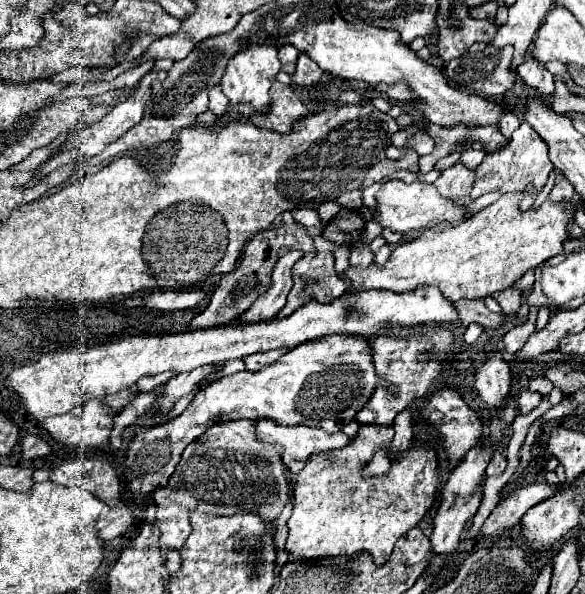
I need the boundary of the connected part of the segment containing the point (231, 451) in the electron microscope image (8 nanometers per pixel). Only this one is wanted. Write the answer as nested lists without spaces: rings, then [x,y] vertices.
[[[249,419],[215,423],[195,443],[187,445],[175,473],[167,487],[153,493],[157,505],[155,523],[161,531],[161,553],[169,573],[177,573],[181,565],[179,549],[189,535],[187,519],[181,517],[185,511],[201,511],[207,515],[235,515],[243,511],[257,511],[263,515],[265,525],[271,521],[271,513],[281,513],[289,503],[291,487],[287,469],[281,461],[279,447],[261,443],[255,437],[255,423]]]

